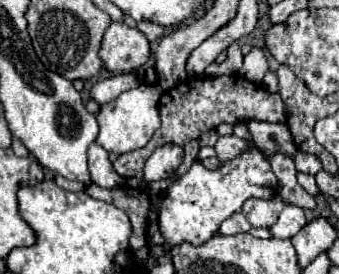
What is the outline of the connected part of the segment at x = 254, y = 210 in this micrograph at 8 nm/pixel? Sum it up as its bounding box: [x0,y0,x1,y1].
[243,195,283,227]

